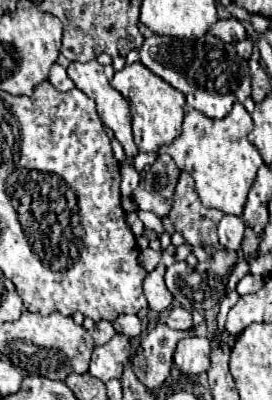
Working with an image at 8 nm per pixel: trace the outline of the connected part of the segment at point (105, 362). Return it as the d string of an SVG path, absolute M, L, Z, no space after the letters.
M117 334L107 344L97 346L93 350L89 374L99 378L101 382L109 382L111 378L121 378L123 366L127 364L129 354L131 354L129 338L123 334Z

